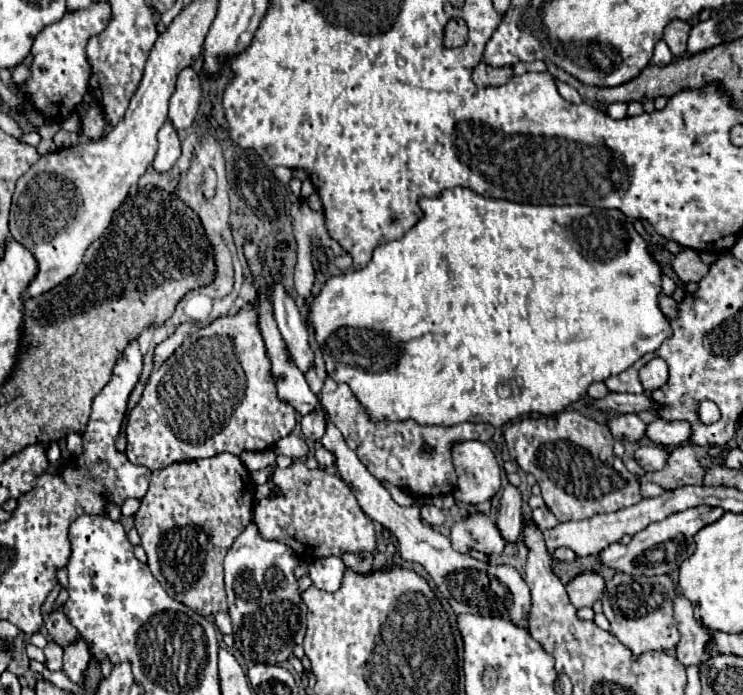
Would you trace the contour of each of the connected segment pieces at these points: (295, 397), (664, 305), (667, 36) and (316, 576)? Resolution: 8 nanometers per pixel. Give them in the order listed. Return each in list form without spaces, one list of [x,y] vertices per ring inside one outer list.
[[[250,242],[250,244],[244,246],[244,254],[246,254],[246,260],[248,260],[248,264],[250,264],[252,276],[254,276],[254,280],[256,280],[256,288],[258,288],[258,292],[260,292],[260,330],[262,330],[262,336],[264,336],[264,342],[266,342],[266,348],[268,348],[268,356],[270,356],[270,360],[272,360],[272,372],[274,372],[274,376],[276,376],[276,380],[278,380],[278,384],[276,384],[276,386],[278,386],[278,398],[284,400],[284,402],[288,402],[288,404],[292,404],[300,414],[308,414],[308,412],[312,412],[312,410],[320,404],[320,400],[318,400],[318,396],[308,388],[308,384],[306,384],[306,380],[304,380],[304,374],[296,368],[296,364],[292,364],[292,362],[288,360],[288,352],[286,352],[284,338],[280,336],[280,330],[276,328],[276,320],[274,320],[274,316],[272,316],[270,296],[266,296],[268,282],[264,282],[264,278],[262,278],[262,266],[260,266],[260,260],[258,260],[258,248]]]
[[[663,292],[658,298],[659,306],[665,316],[674,318],[678,314],[678,303],[671,297],[665,295]]]
[[[672,20],[664,28],[664,42],[672,50],[674,56],[684,56],[686,54],[686,42],[690,34],[690,24],[684,20]]]
[[[340,556],[318,558],[308,564],[308,576],[316,588],[326,592],[336,592],[344,576],[344,562]]]

